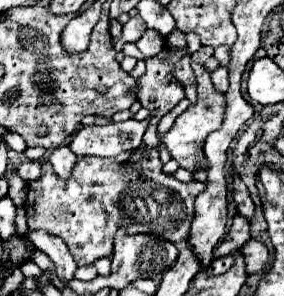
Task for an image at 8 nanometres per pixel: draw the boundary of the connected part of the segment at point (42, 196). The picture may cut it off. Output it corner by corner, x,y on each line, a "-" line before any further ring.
140,145
138,149
130,151
130,159
124,163
118,163
114,158
82,157
82,163
76,163
72,179
68,181
59,179
47,160
42,163
42,177
28,183
30,191
24,207
28,215
28,231
42,229
50,235
62,237
78,265
92,265
102,257
112,257
112,241
118,229
124,229
128,235
150,233
170,243
182,243
190,237
190,225
194,221
194,199
204,191
204,187
198,187
196,181
190,183
192,187
186,187
188,183
182,183
174,175
164,173
162,161
154,147
150,149

